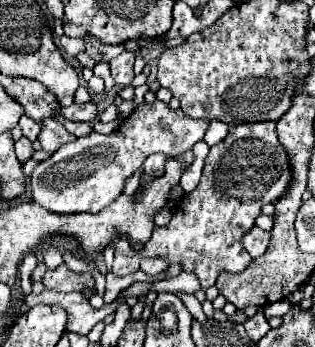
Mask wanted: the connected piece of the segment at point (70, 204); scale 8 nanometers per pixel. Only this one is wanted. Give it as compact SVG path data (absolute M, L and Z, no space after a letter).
M162 101L152 105L142 103L114 133L100 135L94 131L88 137L78 137L36 165L30 177L32 201L52 213L98 213L122 193L124 181L144 163L148 155L182 155L184 151L190 151L196 141L204 139L206 129L208 121L190 119L180 109L170 109Z

